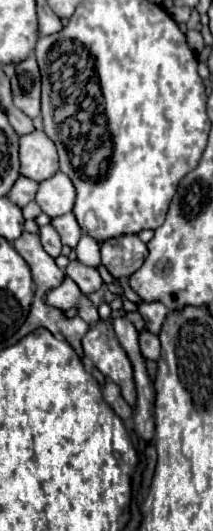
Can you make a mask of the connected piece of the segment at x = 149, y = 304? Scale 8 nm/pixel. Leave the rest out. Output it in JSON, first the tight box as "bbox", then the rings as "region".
{"bbox":[138,301,168,335],"region":[[[142,301],[142,303],[138,303],[138,311],[146,323],[146,329],[158,335],[164,319],[168,315],[168,307],[160,301]]]}

